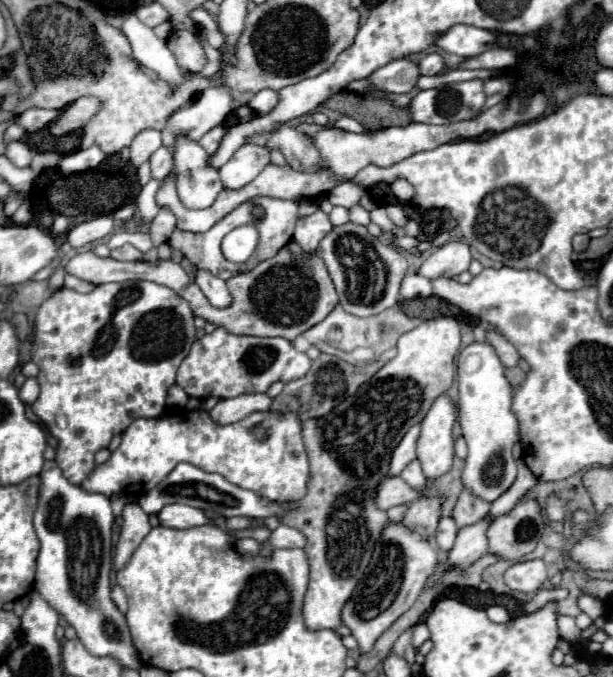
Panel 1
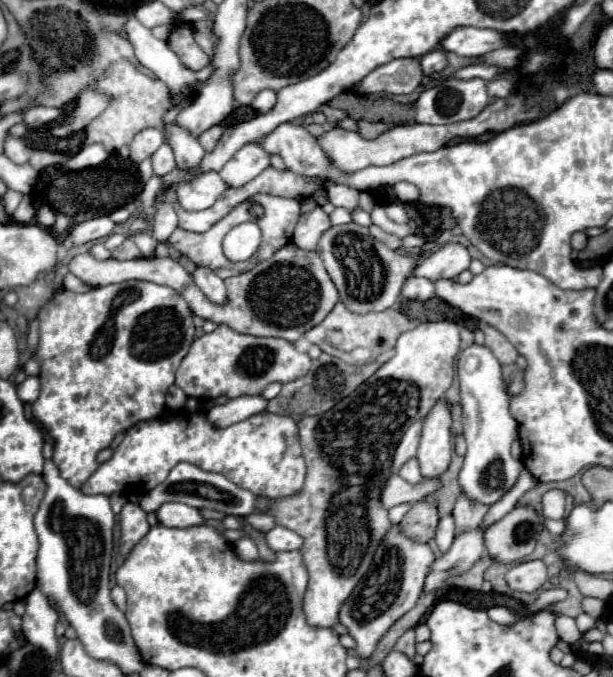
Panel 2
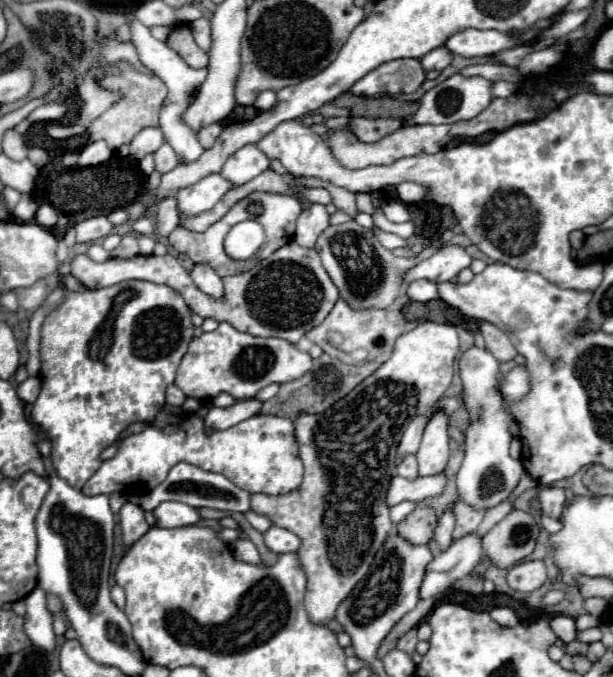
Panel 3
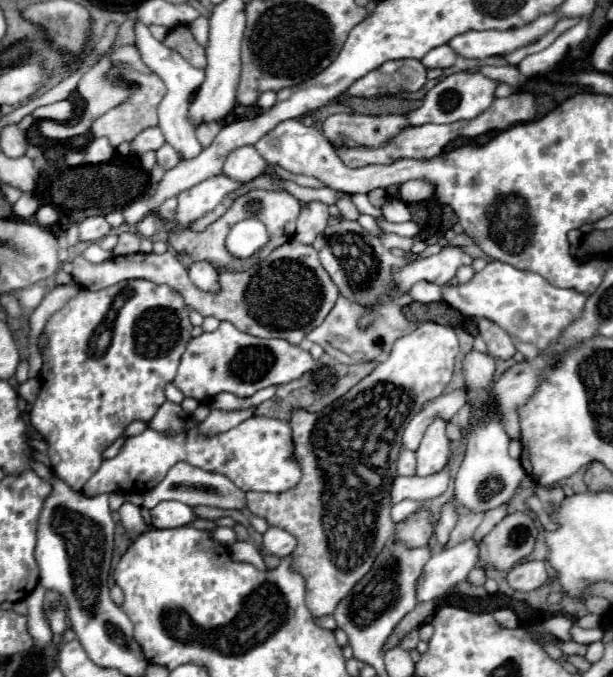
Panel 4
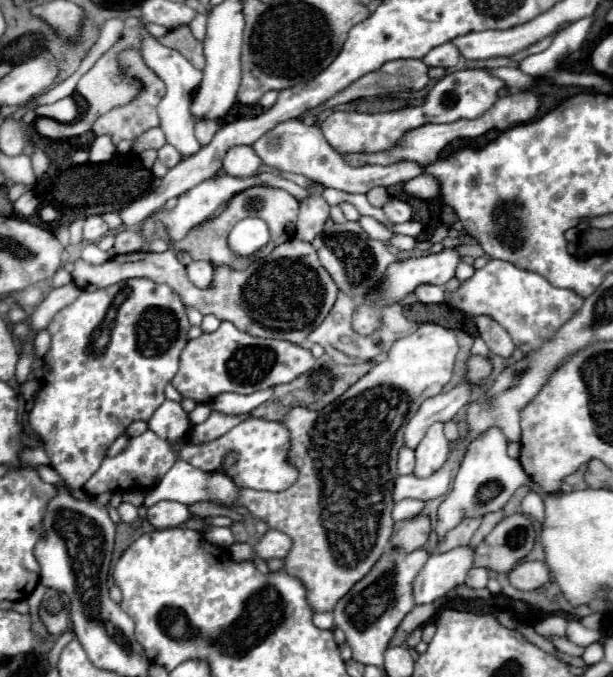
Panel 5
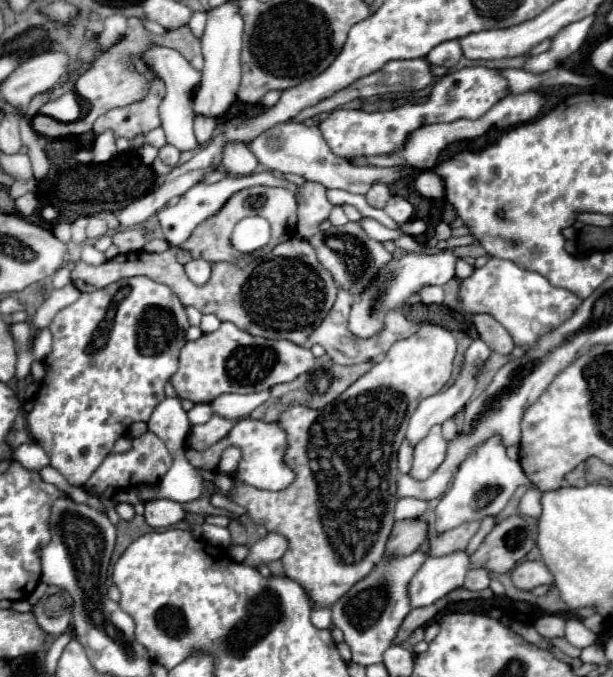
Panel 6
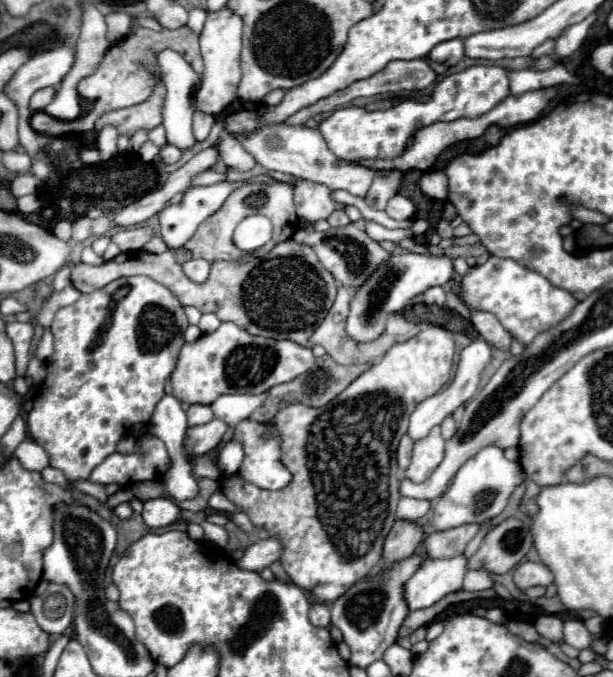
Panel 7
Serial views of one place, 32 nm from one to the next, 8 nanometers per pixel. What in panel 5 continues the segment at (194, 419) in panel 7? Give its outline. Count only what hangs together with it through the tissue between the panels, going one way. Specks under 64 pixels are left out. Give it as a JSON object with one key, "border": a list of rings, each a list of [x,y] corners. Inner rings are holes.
{"border":[[[199,403],[196,408],[188,414],[188,418],[192,424],[200,424],[209,417],[211,412],[212,409],[209,404]]]}

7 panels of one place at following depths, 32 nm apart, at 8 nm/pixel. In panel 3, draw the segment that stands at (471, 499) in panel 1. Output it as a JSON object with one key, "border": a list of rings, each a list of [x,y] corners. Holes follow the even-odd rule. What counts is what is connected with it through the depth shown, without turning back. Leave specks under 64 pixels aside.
{"border":[[[456,502],[454,506],[458,506],[458,524],[454,528],[454,540],[458,540],[460,536],[466,536],[478,528],[486,510],[484,508],[480,508],[480,510],[472,508],[464,502]]]}

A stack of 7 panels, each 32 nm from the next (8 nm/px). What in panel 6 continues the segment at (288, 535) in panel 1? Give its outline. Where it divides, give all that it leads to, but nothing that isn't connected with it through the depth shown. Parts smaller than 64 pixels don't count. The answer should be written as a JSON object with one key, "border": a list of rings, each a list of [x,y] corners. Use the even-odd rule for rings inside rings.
{"border":[[[268,532],[262,540],[258,540],[252,548],[248,558],[244,560],[244,564],[268,564],[272,560],[278,560],[284,556],[284,552],[288,550],[288,538],[278,534],[278,532]]]}

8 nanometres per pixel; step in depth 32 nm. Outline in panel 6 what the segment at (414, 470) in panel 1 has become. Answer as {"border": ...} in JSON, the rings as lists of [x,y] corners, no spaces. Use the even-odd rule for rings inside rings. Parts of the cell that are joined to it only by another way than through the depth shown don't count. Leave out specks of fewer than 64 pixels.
{"border":[[[404,440],[402,446],[400,446],[400,450],[398,450],[398,470],[402,474],[408,474],[410,468],[412,468],[412,460],[414,460],[414,450],[408,444],[408,440]]]}

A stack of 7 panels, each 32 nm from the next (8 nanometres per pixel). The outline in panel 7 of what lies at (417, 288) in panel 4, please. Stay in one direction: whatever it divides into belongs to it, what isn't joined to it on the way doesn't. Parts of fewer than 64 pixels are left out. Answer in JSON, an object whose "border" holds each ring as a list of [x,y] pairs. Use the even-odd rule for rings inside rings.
{"border":[[[440,286],[428,288],[422,296],[424,296],[424,302],[426,304],[436,304],[436,306],[442,306],[444,304],[444,290]]]}

